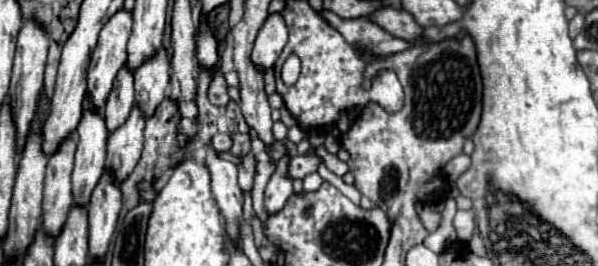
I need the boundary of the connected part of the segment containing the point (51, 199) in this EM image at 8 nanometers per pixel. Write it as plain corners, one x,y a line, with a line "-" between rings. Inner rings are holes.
71,134
49,156
45,192
43,192
43,228
47,228
47,232
51,232
51,236
57,236
61,232
67,212
73,204
71,172
73,172
75,146
77,146
77,142

